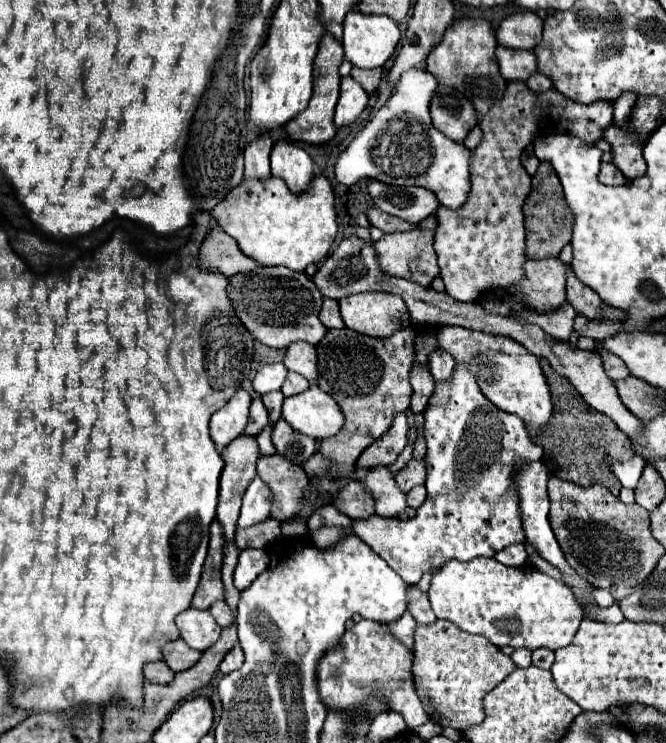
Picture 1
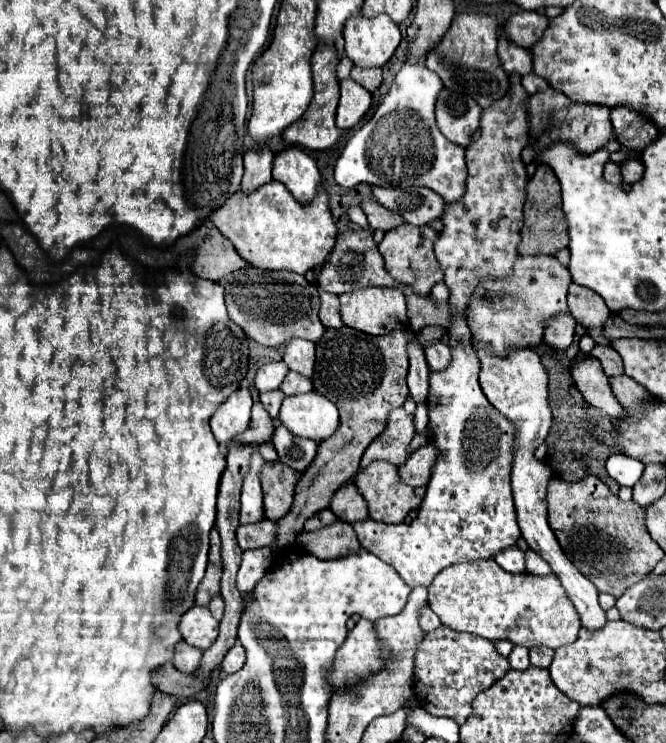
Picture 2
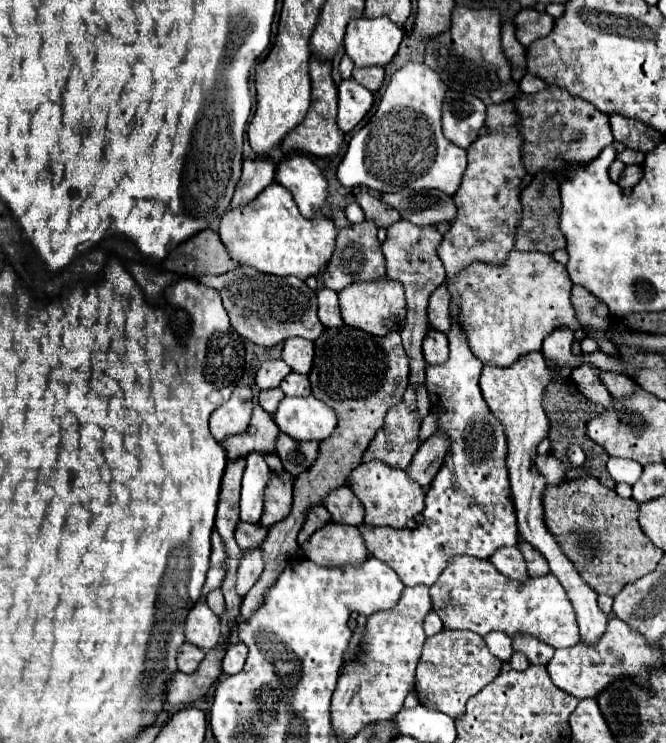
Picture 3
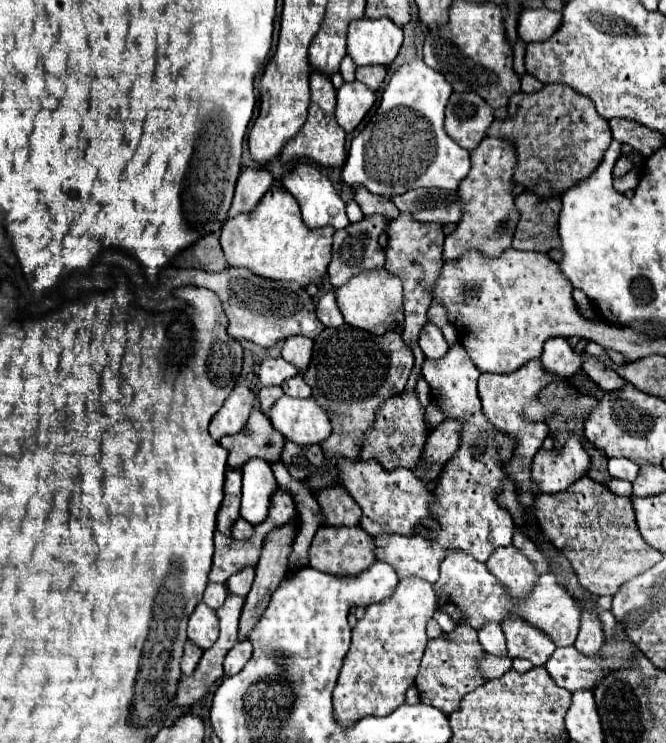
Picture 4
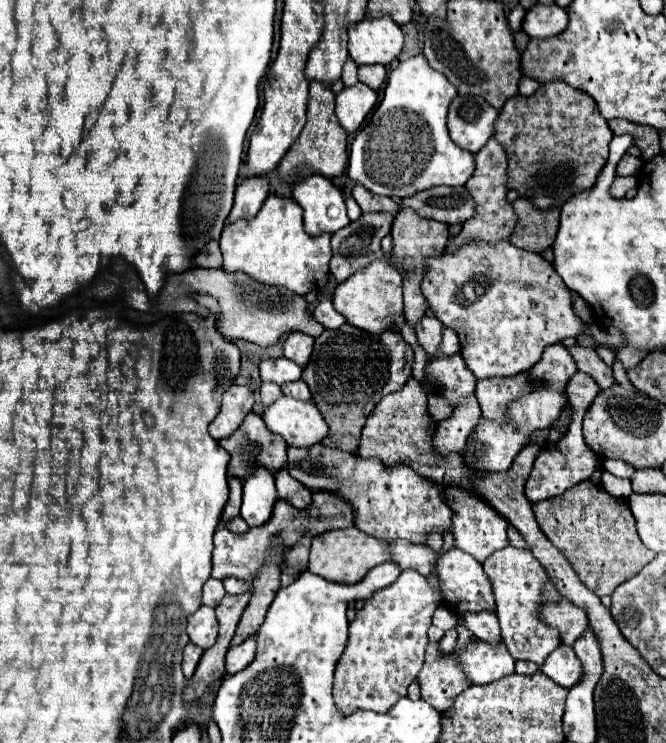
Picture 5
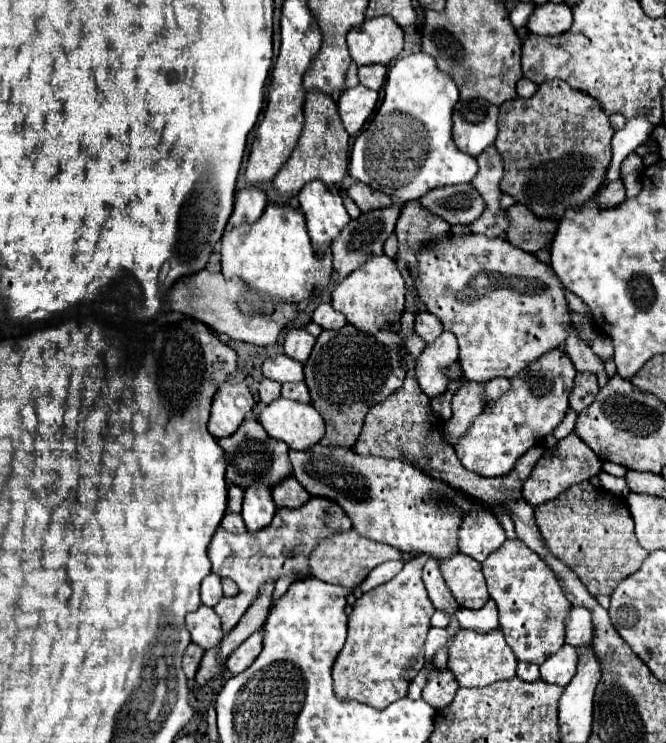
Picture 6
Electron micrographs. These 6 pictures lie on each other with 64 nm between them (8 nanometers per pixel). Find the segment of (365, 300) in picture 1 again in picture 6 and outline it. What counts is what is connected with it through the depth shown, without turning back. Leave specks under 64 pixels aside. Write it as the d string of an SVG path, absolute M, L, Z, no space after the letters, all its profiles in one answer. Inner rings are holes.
M372 256L364 266L356 268L352 274L348 274L332 292L332 306L334 310L342 312L346 320L356 326L362 332L378 332L378 330L400 330L400 314L404 310L404 296L406 296L406 284L396 268L396 262L382 256Z

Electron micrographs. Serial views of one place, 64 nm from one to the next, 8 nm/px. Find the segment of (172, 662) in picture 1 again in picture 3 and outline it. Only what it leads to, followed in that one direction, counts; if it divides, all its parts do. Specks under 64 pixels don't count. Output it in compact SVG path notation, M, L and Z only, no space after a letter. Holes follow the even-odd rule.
M184 642L178 652L178 670L184 674L192 674L202 662L202 658L204 658L204 650L200 650L190 642Z

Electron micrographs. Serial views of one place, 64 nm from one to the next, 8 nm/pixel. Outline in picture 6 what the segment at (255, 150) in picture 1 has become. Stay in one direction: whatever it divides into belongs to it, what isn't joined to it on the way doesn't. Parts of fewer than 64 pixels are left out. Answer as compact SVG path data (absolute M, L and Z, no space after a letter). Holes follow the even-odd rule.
M244 188L236 194L236 204L234 204L234 212L230 216L230 224L232 226L240 226L240 224L254 224L264 208L268 206L266 194L262 188Z

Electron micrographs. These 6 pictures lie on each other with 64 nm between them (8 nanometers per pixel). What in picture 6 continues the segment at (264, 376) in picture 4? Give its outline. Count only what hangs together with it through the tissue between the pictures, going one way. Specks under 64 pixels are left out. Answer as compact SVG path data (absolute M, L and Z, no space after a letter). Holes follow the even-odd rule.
M282 354L282 356L276 356L276 358L268 358L262 364L262 374L266 378L272 378L272 380L280 382L280 384L300 382L300 380L304 380L304 364L288 358L286 354Z

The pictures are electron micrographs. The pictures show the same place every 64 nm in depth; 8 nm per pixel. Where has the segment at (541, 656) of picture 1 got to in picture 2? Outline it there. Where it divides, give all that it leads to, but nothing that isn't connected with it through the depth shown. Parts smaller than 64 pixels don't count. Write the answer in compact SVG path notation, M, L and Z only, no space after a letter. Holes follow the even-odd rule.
M532 646L530 648L530 662L532 662L532 666L548 668L552 658L554 658L554 650L552 648L546 648L546 646Z

